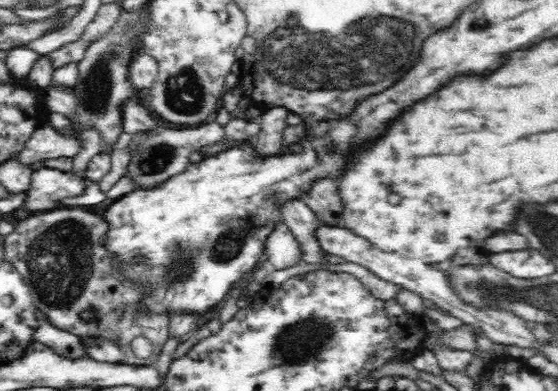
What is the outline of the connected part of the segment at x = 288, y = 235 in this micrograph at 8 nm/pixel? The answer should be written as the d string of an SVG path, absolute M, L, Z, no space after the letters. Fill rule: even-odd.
M282 220L274 223L264 241L263 259L270 261L277 270L290 268L302 260L300 243Z

